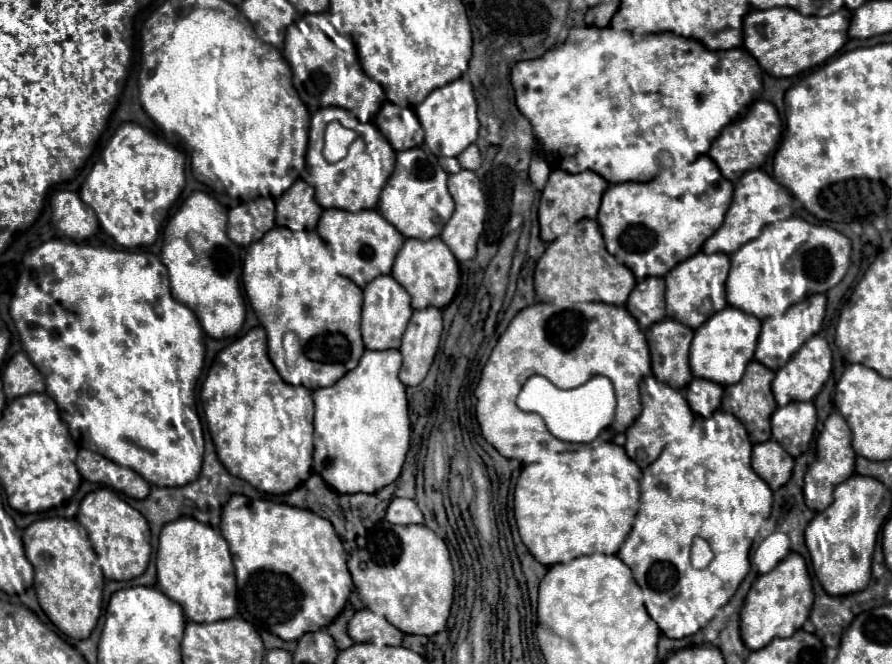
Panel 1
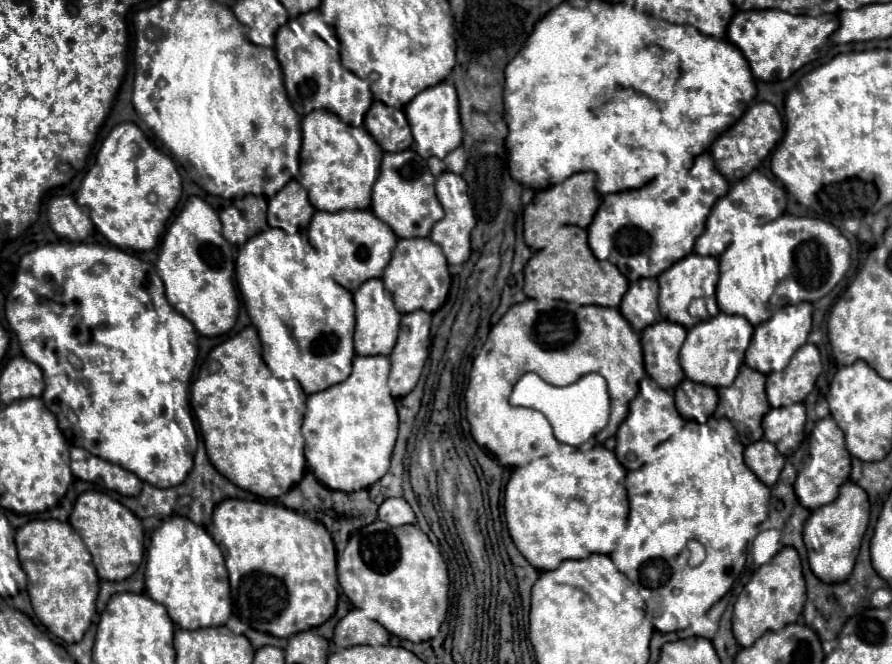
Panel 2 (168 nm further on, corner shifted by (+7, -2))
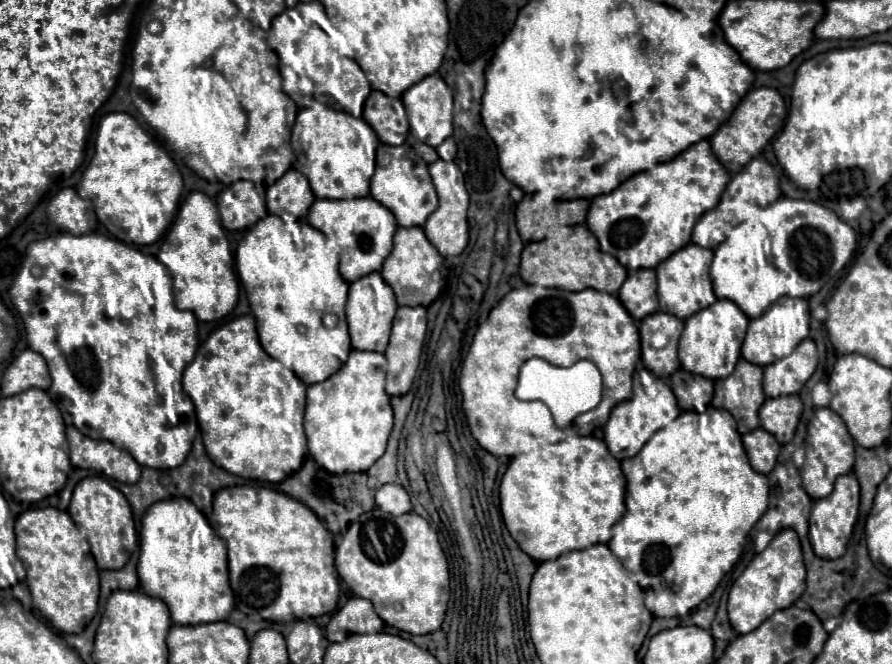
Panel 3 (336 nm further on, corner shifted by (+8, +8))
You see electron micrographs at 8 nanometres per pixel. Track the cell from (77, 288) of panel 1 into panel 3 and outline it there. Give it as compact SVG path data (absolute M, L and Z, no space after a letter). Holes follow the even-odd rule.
M57 233L51 237L45 237L41 241L35 241L29 245L25 261L21 265L21 271L11 287L11 301L19 315L23 317L25 329L27 329L27 343L31 349L41 353L49 365L49 373L53 379L51 385L51 399L59 407L63 419L67 425L75 425L83 435L91 439L107 439L115 447L131 453L135 461L143 467L153 469L175 469L179 467L187 453L190 452L195 435L198 432L198 424L193 415L194 405L191 399L183 393L182 376L183 369L191 363L191 357L195 357L195 349L199 347L197 341L197 319L191 311L181 311L175 307L173 301L173 285L171 277L163 263L159 263L153 255L145 255L137 251L131 245L125 245L123 241L117 241L107 235L71 235L71 233Z

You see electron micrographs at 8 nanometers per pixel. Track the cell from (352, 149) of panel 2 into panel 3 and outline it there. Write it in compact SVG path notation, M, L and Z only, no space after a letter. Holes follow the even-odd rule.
M317 101L311 107L303 108L297 113L295 125L293 125L293 137L291 137L291 147L297 155L297 161L301 163L301 173L309 179L309 185L317 199L367 197L369 181L375 171L377 145L379 145L379 139L377 139L375 131L363 119L355 119L343 111L333 111Z

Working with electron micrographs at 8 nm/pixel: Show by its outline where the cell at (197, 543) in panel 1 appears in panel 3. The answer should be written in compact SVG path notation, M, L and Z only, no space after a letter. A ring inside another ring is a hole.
M185 497L157 501L145 511L139 529L137 577L143 593L165 601L169 613L173 607L171 619L177 625L201 625L201 623L225 621L233 609L233 593L229 587L229 573L227 573L227 547L223 545L223 539L215 535L205 515Z

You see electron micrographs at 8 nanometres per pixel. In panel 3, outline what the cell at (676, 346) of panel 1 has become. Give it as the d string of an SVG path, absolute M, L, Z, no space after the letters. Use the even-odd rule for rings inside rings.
M671 313L647 315L641 325L641 361L643 365L661 379L667 379L679 369L677 345L683 333L683 321L671 317Z

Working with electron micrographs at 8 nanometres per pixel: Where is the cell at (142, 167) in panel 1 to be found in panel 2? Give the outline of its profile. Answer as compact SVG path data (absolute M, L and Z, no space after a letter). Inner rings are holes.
M120 123L104 139L96 165L76 191L76 201L90 209L92 223L112 245L148 251L162 237L180 195L182 181L174 161L150 143L134 123Z

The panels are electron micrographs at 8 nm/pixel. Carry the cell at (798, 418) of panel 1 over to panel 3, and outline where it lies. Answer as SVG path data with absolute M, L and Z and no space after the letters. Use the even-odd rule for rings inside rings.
M799 395L767 399L763 403L763 409L759 411L759 419L763 429L767 429L781 445L785 445L793 439L801 409L803 409L803 403Z

